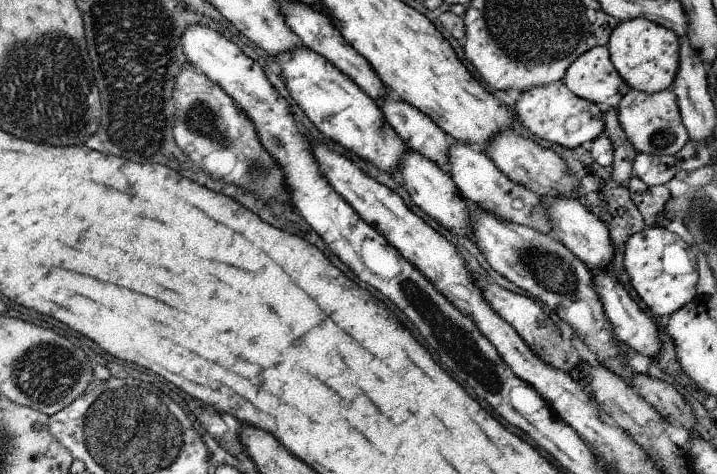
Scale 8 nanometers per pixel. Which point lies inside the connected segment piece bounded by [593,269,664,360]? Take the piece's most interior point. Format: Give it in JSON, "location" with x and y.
{"location":[632,326]}

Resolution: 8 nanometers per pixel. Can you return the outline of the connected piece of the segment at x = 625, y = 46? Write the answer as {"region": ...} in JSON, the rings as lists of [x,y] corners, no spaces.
{"region":[[[644,17],[622,22],[612,30],[607,44],[610,60],[631,89],[654,94],[670,89],[678,72],[679,36]]]}

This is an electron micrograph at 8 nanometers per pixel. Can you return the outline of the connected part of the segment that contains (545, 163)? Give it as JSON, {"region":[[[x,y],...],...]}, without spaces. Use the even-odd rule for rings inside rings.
{"region":[[[508,128],[492,138],[488,156],[504,176],[508,176],[516,184],[522,184],[537,196],[547,199],[578,198],[578,180],[570,174],[568,164],[556,152],[538,145],[532,139],[527,140],[515,134],[513,128]]]}

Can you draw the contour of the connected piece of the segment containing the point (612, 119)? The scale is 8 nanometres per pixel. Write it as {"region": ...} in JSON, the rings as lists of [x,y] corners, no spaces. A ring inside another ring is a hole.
{"region":[[[612,108],[603,114],[605,120],[605,130],[608,132],[608,138],[613,146],[613,163],[611,164],[611,175],[614,182],[625,185],[626,182],[633,177],[632,162],[636,158],[638,151],[622,130],[620,122],[618,122],[618,109]]]}

